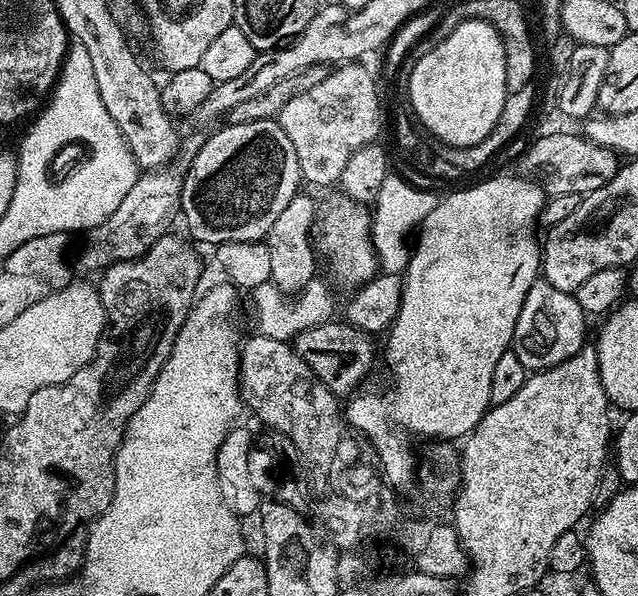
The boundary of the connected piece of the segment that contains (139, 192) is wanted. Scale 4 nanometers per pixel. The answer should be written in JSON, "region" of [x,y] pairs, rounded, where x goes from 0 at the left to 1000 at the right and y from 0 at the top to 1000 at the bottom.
{"region":[[[303,221],[296,230],[290,228],[282,237],[282,253],[260,280],[227,285],[216,294],[212,312],[199,319],[193,339],[174,352],[174,359],[161,372],[155,372],[147,383],[132,391],[133,411],[121,430],[121,450],[127,456],[147,456],[157,460],[166,450],[172,450],[180,440],[199,440],[215,436],[249,399],[266,394],[271,374],[279,374],[284,362],[284,327],[287,326],[287,305],[296,289],[299,272],[306,258],[321,242],[321,228],[317,223]]]}

